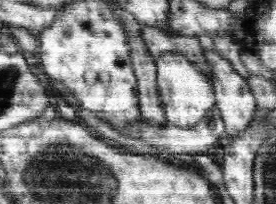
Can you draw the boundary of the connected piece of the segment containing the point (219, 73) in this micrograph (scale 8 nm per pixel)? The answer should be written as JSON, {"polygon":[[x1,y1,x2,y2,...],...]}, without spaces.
{"polygon":[[203,49,203,57,212,68,216,108,222,116,226,136,235,136,252,123,252,116,257,110,248,80,241,78,233,64,221,58,215,50]]}

